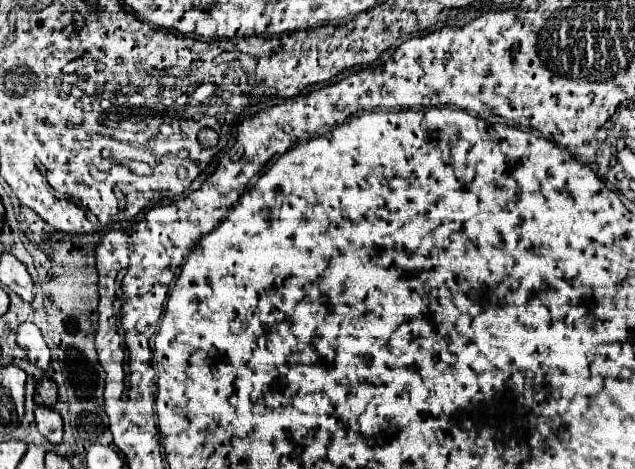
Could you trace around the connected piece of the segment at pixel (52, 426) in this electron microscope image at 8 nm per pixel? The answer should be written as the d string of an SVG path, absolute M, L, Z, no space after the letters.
M35 408L35 422L43 438L47 438L51 444L61 444L63 438L63 420L55 408Z

